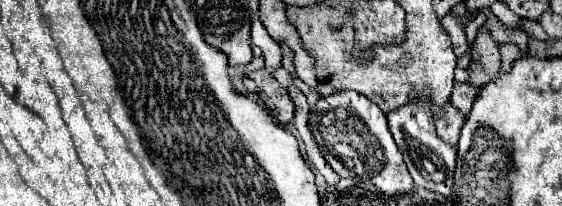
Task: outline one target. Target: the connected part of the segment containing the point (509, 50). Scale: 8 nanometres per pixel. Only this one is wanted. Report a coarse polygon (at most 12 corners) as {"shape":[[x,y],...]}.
{"shape":[[501,44],[501,72],[521,58],[515,44]]}

